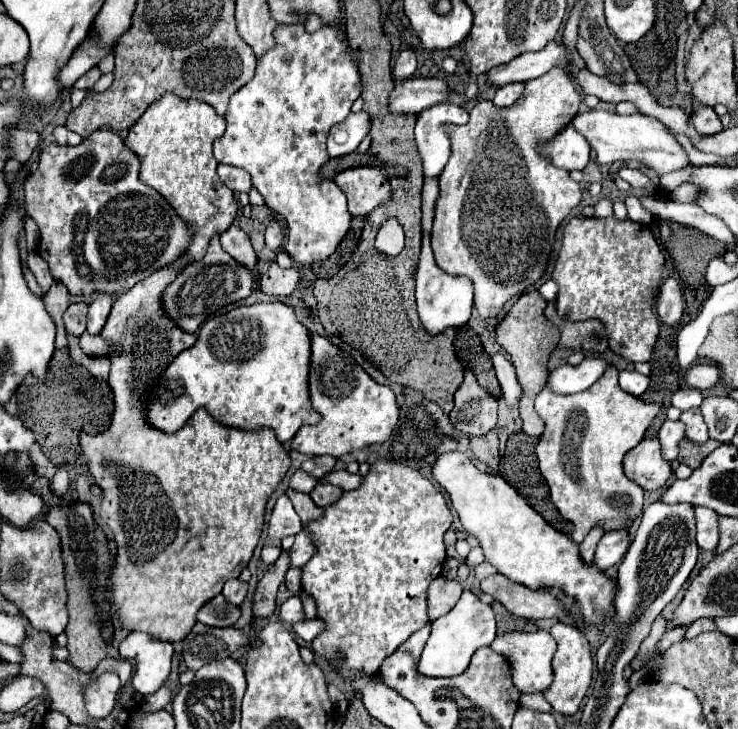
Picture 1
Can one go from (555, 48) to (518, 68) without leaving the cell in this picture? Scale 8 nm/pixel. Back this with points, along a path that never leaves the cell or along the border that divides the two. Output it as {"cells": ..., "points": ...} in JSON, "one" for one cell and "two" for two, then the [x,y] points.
{"cells":"one","points":[[536,59]]}

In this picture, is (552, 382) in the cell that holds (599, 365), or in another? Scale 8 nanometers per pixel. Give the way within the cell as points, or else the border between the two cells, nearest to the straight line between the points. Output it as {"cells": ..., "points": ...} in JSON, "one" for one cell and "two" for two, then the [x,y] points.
{"cells":"one","points":[[579,382]]}

